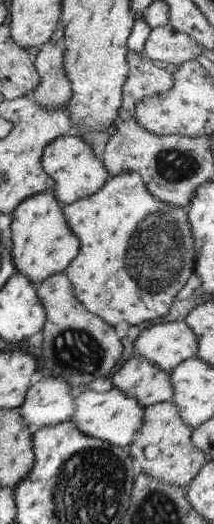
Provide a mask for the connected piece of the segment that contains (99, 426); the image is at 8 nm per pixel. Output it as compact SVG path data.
M112 387L106 392L96 392L88 388L80 389L74 397L75 412L69 418L80 433L110 442L116 447L129 445L141 426L142 407L137 400Z

